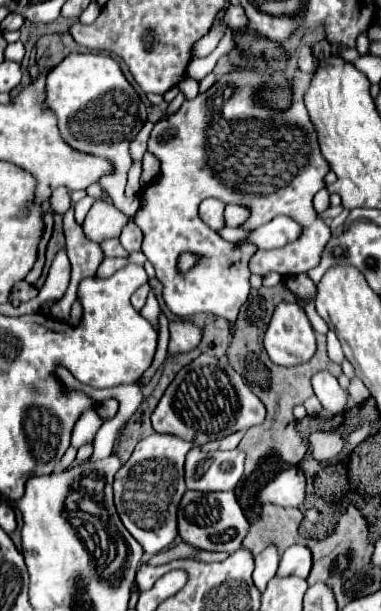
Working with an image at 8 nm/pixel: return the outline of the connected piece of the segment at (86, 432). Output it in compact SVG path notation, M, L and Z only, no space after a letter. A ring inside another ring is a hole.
M85 411L85 415L81 415L81 419L77 419L77 423L73 427L71 443L79 449L83 443L93 441L101 423L103 423L103 419L97 415L97 411Z

